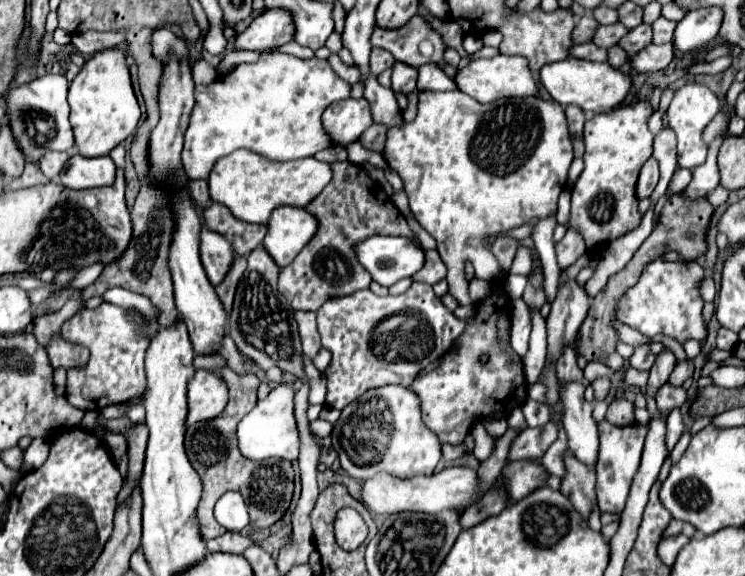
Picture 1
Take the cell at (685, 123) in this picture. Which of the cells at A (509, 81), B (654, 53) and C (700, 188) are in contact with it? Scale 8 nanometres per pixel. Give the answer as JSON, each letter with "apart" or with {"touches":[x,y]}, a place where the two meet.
{"A":"apart","B":"apart","C":{"touches":[702,162]}}

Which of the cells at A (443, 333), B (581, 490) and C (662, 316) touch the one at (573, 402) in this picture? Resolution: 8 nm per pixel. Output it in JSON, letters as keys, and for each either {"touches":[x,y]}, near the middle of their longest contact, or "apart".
{"A":"apart","B":{"touches":[580,460]},"C":"apart"}

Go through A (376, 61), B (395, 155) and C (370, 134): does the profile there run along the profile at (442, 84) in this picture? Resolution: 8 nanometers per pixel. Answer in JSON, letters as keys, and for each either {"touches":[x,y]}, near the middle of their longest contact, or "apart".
{"A":"apart","B":{"touches":[438,90]},"C":"apart"}

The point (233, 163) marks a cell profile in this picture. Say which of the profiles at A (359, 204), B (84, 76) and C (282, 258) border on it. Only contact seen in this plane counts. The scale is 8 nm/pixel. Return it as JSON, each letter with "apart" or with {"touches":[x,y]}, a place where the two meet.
{"A":{"touches":[322,188]},"B":"apart","C":{"touches":[282,206]}}

